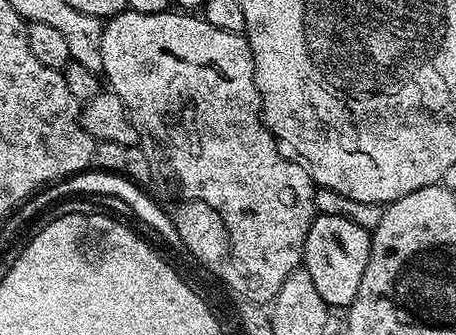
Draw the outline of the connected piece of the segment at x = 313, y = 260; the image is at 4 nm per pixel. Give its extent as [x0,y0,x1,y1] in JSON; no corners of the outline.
[302,214,371,308]

